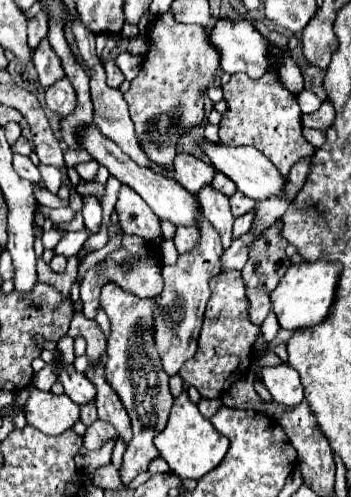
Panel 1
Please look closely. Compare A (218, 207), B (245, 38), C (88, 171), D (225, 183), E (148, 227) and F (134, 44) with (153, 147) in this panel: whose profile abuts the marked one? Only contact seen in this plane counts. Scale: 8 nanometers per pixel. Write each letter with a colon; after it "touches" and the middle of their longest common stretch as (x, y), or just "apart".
A: apart
B: touches (217, 49)
C: apart
D: apart
E: apart
F: touches (147, 48)

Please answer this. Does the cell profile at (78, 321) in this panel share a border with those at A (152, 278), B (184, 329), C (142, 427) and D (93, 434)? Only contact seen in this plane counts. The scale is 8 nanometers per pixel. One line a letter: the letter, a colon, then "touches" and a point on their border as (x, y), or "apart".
A: touches (86, 317)
B: apart
C: touches (106, 348)
D: apart

